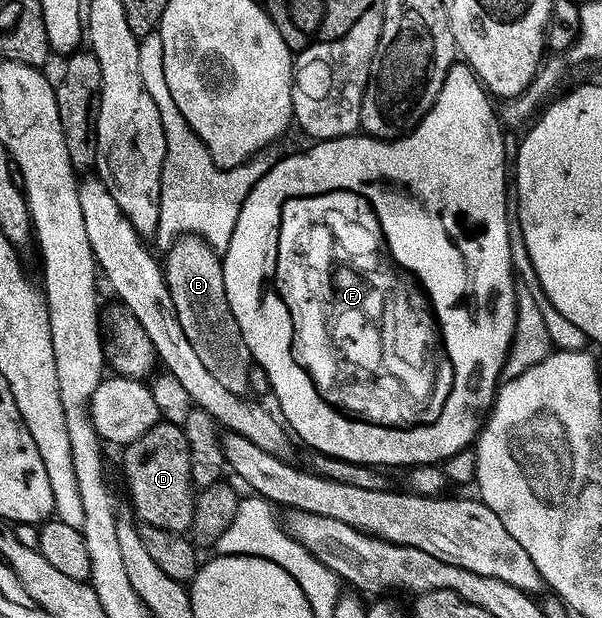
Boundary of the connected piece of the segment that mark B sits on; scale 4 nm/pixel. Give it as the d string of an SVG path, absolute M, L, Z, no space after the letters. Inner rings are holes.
M194 234L178 235L169 243L167 250L170 251L166 254L166 262L164 258L166 287L176 308L176 320L180 320L184 336L188 336L188 344L192 344L197 358L222 387L228 388L228 392L245 395L252 359L248 344L244 344L244 336L236 324L236 316L232 316L232 308L228 304L221 257L204 239Z

